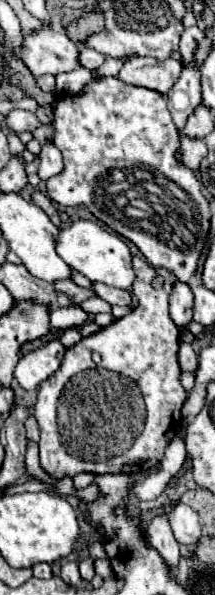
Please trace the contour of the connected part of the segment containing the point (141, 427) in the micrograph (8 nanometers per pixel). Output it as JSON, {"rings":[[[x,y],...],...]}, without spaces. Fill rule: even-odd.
{"rings":[[[133,257],[135,263],[143,263],[145,269],[137,271],[133,283],[137,299],[133,313],[67,349],[59,371],[39,385],[33,409],[41,429],[41,467],[53,477],[85,471],[93,475],[147,473],[161,463],[175,425],[181,421],[185,389],[179,381],[179,331],[169,317],[169,295],[175,275],[167,269],[155,269],[139,257]],[[93,351],[101,351],[103,361],[99,365],[91,359]],[[87,369],[105,369],[121,377],[77,377]],[[129,379],[139,387],[145,403],[139,413],[135,401],[127,395]]]}

